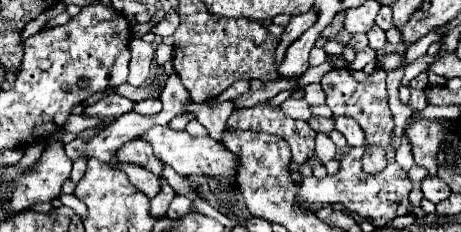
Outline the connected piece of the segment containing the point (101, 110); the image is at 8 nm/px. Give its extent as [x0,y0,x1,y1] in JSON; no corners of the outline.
[85,94,135,118]

